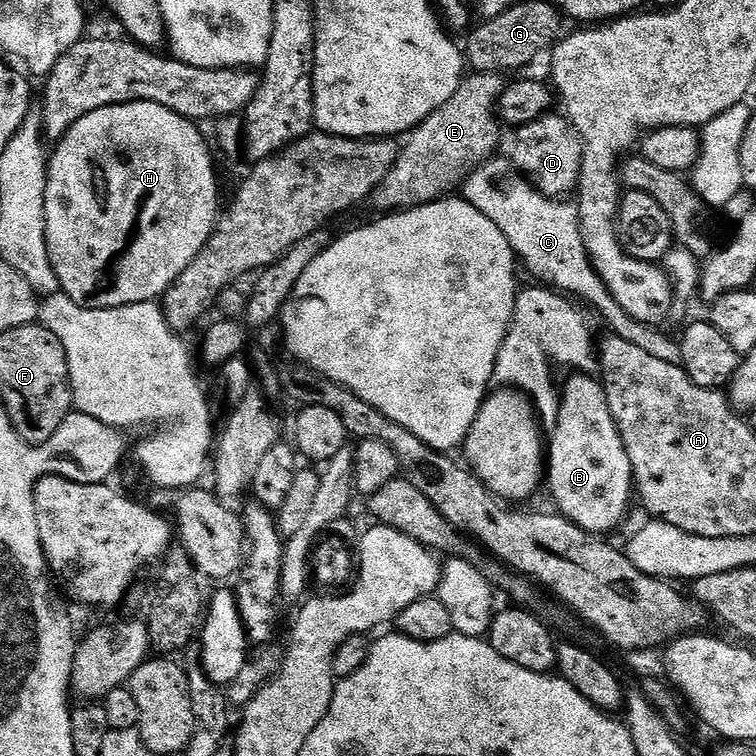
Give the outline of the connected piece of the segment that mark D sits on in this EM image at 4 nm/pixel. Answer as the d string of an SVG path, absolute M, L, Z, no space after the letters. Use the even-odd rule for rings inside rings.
M545 114L538 117L534 122L515 129L516 141L512 144L510 160L515 165L516 171L527 177L529 183L544 197L564 198L567 192L577 187L580 182L580 167L584 164L584 145L580 143L580 136L574 130L568 117L563 114Z

